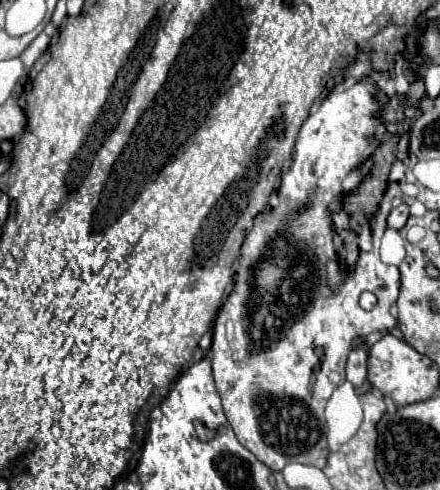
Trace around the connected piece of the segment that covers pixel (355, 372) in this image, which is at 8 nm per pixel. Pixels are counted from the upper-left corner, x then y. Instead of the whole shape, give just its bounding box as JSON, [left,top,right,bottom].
[347,346,369,386]

